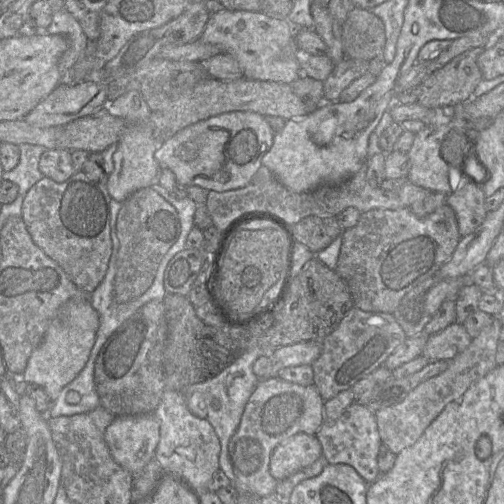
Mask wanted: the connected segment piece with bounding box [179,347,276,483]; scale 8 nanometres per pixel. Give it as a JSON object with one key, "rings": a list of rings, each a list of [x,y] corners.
{"rings":[[[271,347],[250,348],[218,376],[179,391],[182,393],[189,411],[193,415],[207,420],[213,427],[221,444],[219,469],[226,474],[231,483],[234,482],[234,472],[229,460],[228,442],[237,430],[244,407],[259,383],[258,377],[253,372],[253,365],[258,358],[271,356],[275,349]]]}

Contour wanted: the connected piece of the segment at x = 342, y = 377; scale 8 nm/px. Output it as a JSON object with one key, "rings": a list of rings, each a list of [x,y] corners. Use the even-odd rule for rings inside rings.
{"rings":[[[351,307],[340,323],[321,341],[321,353],[311,364],[313,384],[323,400],[350,389],[360,379],[366,377],[384,362],[403,343],[406,335],[391,313],[363,311]]]}

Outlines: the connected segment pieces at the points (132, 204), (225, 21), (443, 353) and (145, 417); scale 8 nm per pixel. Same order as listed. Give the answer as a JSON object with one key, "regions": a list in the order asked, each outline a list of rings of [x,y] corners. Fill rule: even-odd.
{"regions":[[[[151,187],[142,188],[121,203],[115,230],[119,249],[112,284],[112,302],[118,308],[135,312],[150,301],[163,301],[167,293],[162,273],[157,270],[162,258],[180,235],[181,225],[176,209]]],[[[213,9],[199,41],[220,46],[239,63],[244,78],[291,85],[301,75],[302,55],[287,19],[273,18],[260,11]]],[[[455,321],[430,335],[421,355],[430,361],[451,361],[470,345],[472,339],[465,327]]],[[[154,413],[118,416],[105,429],[104,439],[113,460],[134,476],[154,459],[159,421]]]]}

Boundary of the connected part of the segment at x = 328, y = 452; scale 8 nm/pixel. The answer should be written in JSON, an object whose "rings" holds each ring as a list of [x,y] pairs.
{"rings":[[[353,402],[334,421],[325,421],[315,433],[322,448],[322,456],[330,464],[347,464],[369,484],[379,478],[381,472],[377,456],[382,444],[375,415],[365,406]]]}

